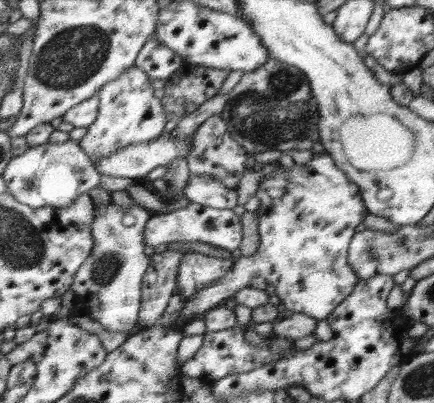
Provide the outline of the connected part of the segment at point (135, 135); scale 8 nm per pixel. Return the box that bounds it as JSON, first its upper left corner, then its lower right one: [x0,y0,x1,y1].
[80,67,166,164]

